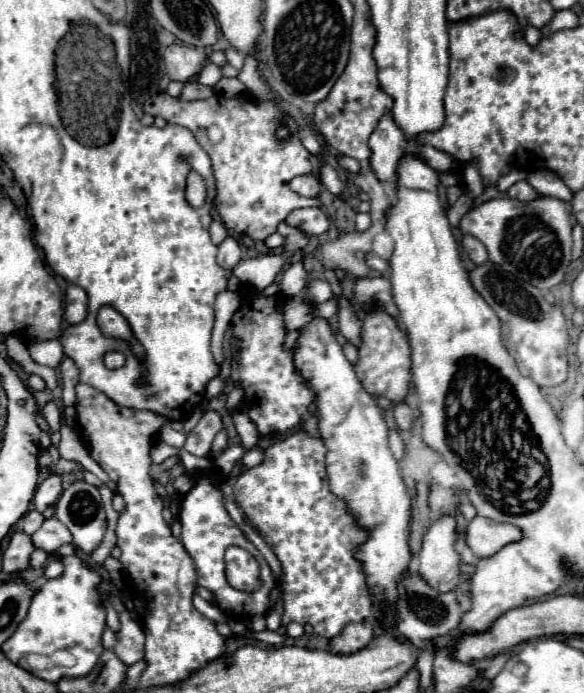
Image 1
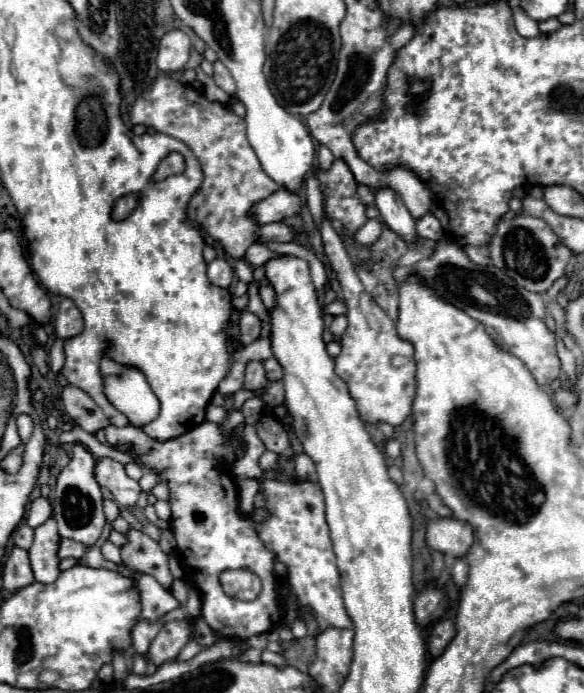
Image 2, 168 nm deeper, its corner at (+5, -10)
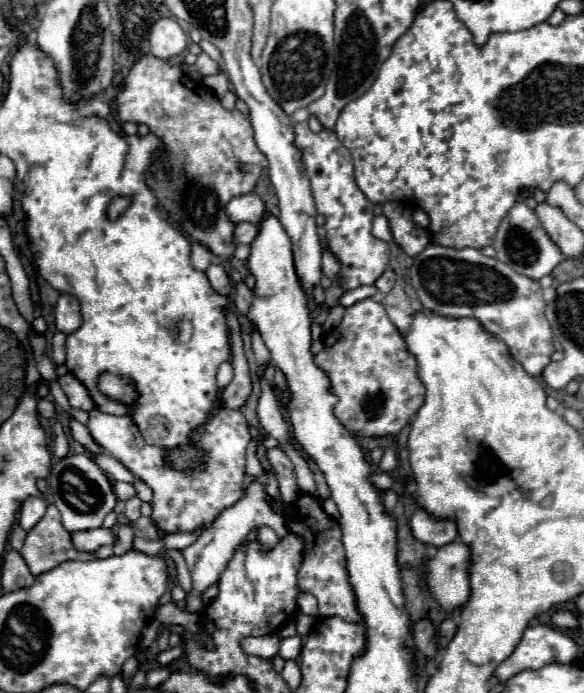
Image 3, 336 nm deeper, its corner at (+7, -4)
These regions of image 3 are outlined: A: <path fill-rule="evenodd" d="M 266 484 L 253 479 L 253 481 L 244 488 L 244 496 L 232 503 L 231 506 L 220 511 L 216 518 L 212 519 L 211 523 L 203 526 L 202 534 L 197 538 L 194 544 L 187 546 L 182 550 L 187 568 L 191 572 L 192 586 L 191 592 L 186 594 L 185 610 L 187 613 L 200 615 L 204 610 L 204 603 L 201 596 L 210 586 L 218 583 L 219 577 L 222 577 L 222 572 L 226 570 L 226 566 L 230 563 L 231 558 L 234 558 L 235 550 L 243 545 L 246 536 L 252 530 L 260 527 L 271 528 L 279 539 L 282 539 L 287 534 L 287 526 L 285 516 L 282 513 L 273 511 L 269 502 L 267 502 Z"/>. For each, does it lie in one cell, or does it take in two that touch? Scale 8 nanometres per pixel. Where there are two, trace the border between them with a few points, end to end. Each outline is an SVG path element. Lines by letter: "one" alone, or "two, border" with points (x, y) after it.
A: one

